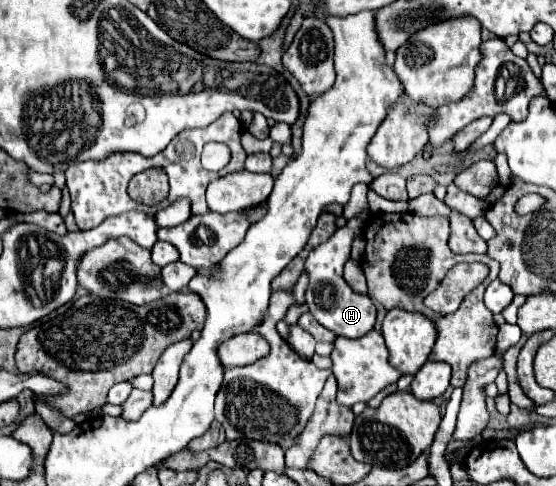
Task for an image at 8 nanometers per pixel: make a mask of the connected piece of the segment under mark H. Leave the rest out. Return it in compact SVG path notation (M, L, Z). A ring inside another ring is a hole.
M357 217L349 219L347 225L339 227L327 243L315 247L305 263L305 269L307 269L309 279L311 279L307 293L305 293L305 299L307 299L311 315L325 329L333 331L339 337L349 337L349 339L357 339L357 337L363 337L365 333L369 333L373 329L375 317L377 317L377 309L375 309L373 301L367 295L359 295L359 293L351 291L351 287L343 279L343 265L349 259L351 241L361 227L363 227L361 219L357 219Z

